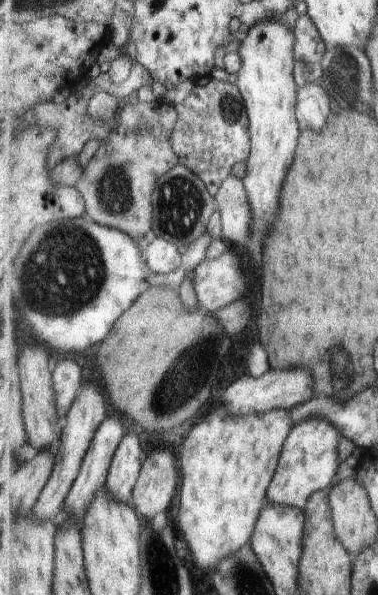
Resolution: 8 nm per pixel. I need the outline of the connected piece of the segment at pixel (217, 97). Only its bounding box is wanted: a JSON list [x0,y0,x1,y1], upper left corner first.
[170,77,253,196]

